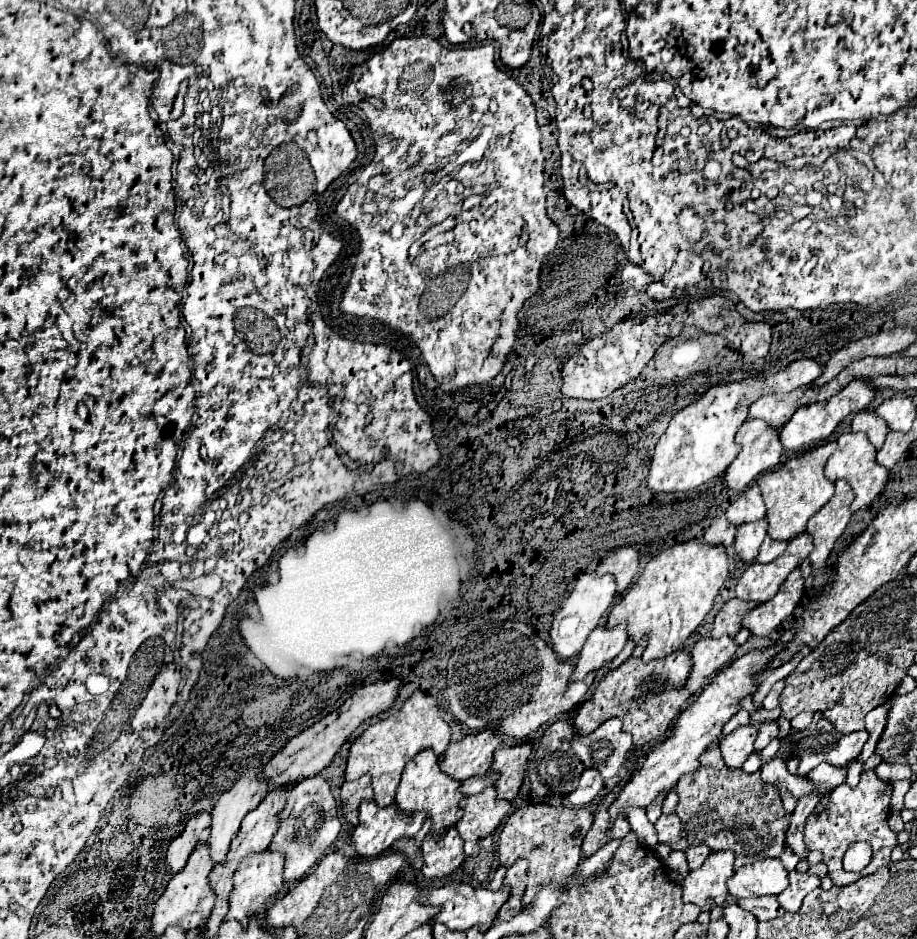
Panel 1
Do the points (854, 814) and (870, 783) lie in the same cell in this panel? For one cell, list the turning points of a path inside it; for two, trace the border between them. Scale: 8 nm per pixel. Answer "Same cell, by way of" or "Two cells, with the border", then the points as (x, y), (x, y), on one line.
Same cell, by way of (856, 815), (864, 805)

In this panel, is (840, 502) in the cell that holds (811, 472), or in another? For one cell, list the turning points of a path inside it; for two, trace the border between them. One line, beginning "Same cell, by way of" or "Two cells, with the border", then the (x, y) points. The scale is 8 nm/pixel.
Two cells, with the border (806, 530), (809, 519), (815, 513), (818, 513), (821, 507), (824, 507), (829, 502), (829, 499), (833, 497), (836, 489), (834, 482)

